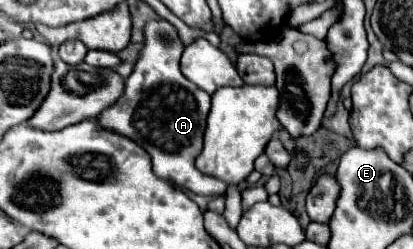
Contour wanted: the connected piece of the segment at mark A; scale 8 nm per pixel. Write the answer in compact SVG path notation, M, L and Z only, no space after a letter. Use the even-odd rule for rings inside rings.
M164 19L148 21L144 25L144 47L138 53L132 75L124 81L124 93L116 105L110 105L100 113L98 123L104 125L104 129L122 133L142 145L150 153L154 173L158 177L170 179L196 195L218 197L226 193L226 185L210 175L200 173L194 167L196 153L202 151L206 117L210 111L210 95L192 85L180 73L182 51L184 45L174 25ZM162 35L168 35L170 43L164 43Z

